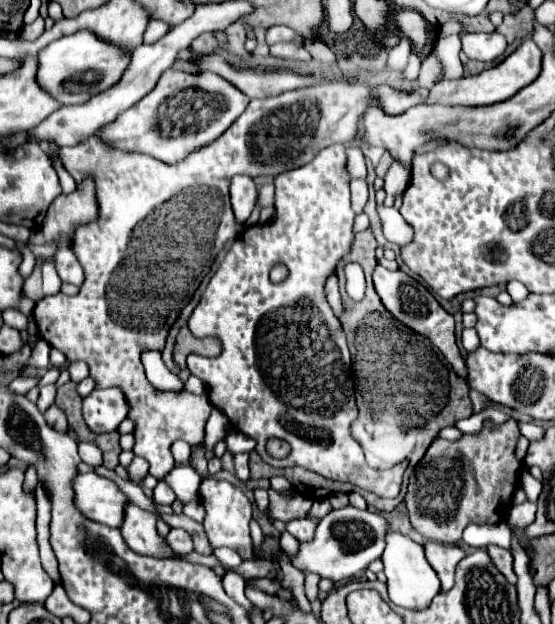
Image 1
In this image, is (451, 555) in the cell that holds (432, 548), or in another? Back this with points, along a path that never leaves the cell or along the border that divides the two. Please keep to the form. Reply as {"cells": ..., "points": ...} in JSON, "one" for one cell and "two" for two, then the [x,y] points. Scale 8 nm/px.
{"cells":"one","points":[[442,558]]}

